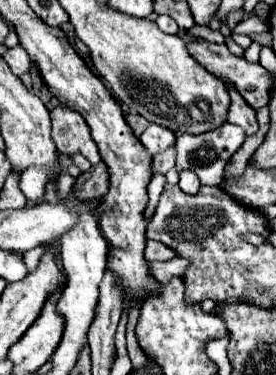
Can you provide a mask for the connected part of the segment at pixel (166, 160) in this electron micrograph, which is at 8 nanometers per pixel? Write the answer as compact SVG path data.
M170 147L152 159L152 175L168 173L174 167L174 163L176 163L176 151L174 151L174 147Z

